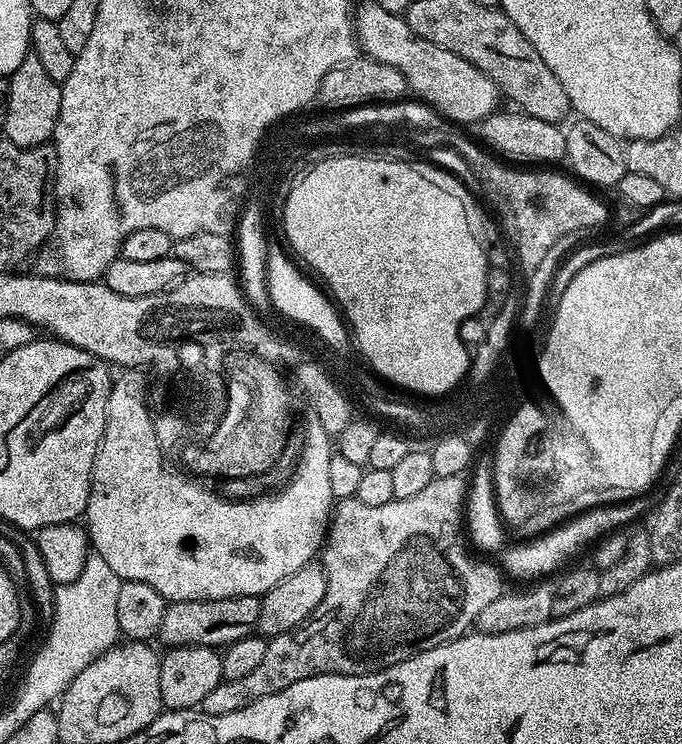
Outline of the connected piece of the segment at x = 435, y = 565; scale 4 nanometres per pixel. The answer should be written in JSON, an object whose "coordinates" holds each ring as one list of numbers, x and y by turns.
{"coordinates":[[450,474,449,476,436,476,430,482,430,486,425,486,419,494,413,494,410,498,402,498,401,500,391,500,386,502,386,506,366,506,355,498,339,501,330,517,328,535,322,549,322,567,326,574,326,594,322,598,322,602,318,602,318,610,314,610,314,614,310,614,308,620,293,628,291,632,271,637,268,640,266,654,260,665,252,673,246,674,246,678,221,680,218,686,214,686,214,690,210,690,210,694,206,694,206,698,202,698,199,711,211,716,234,714,234,710,242,710,242,706,246,706,250,701,262,698,266,694,286,690,286,686,294,686,294,682,302,682,306,678,325,676,326,674,361,676,367,672,377,672,383,668,394,666,422,650,430,650,434,646,457,640,459,636,465,635,475,625,478,614,484,607,488,603,496,601,506,590,506,584,504,584,506,577,503,571,493,561,493,565,488,561,491,559,477,558,473,555,470,551,469,541,462,531,462,525,465,523,464,502,468,498,468,485,469,481,463,475]]}

